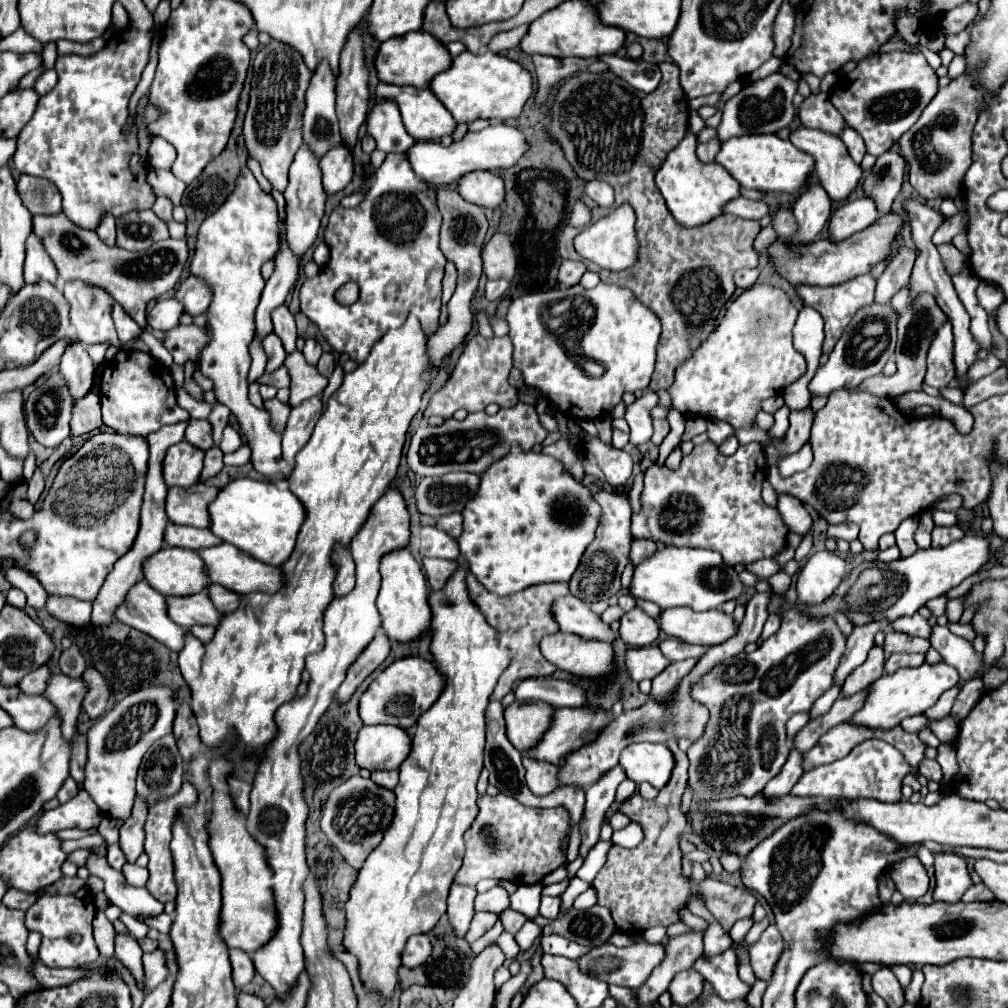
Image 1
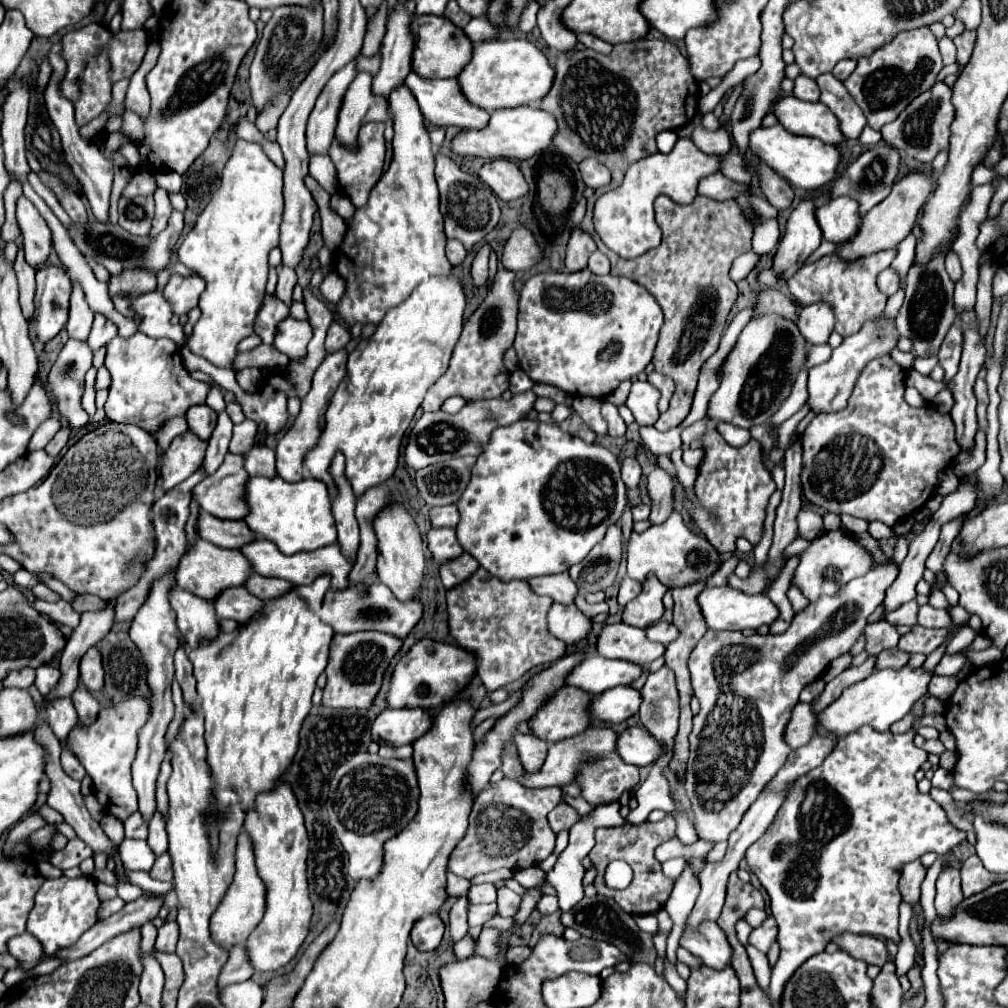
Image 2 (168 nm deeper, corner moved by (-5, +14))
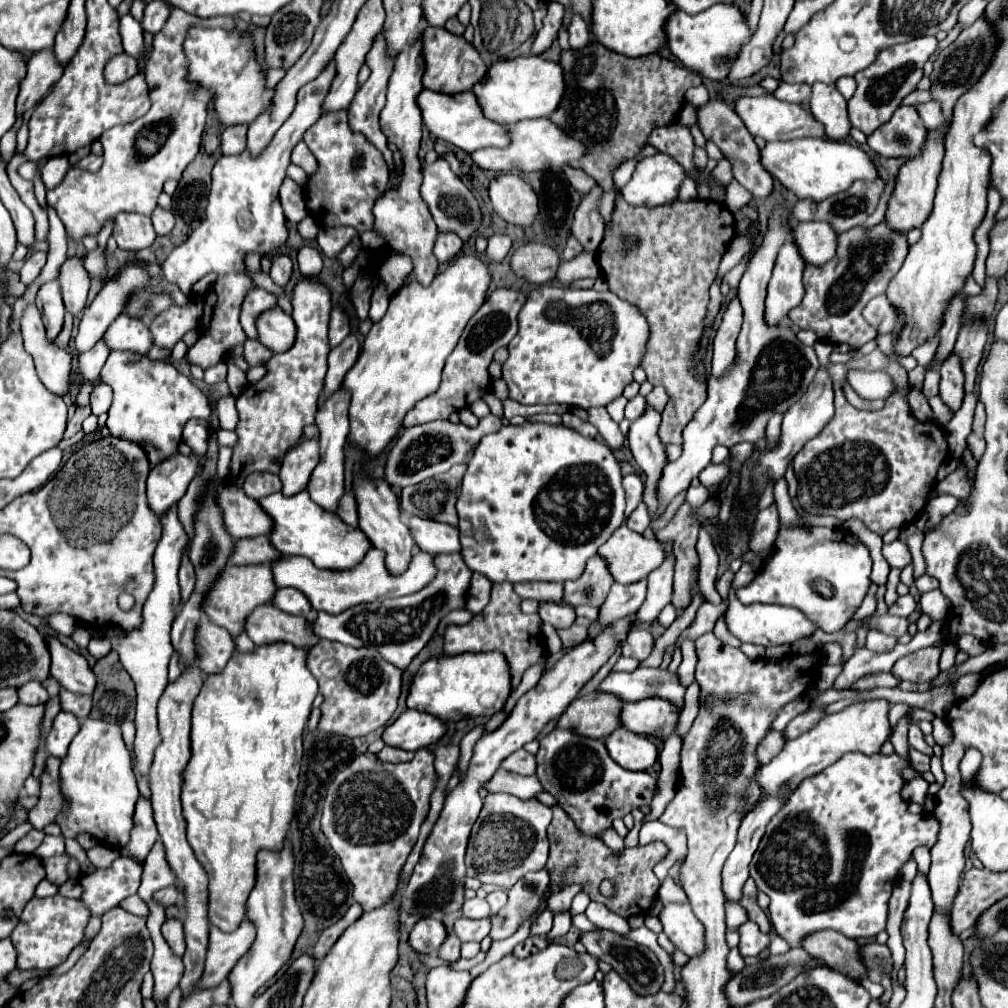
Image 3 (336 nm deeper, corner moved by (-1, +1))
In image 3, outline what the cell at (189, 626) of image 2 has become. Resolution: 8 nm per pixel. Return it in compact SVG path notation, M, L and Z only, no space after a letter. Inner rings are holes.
M203 618L197 628L197 644L201 654L201 670L207 676L221 672L235 652L233 636L225 628L213 626L207 618Z

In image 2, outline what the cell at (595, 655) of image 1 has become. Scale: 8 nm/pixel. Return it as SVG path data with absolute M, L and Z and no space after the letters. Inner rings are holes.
M553 603L547 613L547 627L553 637L563 643L579 643L591 633L591 619L587 619L575 605Z

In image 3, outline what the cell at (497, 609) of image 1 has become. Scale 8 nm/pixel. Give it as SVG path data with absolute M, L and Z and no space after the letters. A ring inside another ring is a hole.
M509 582L505 584L493 584L491 590L491 600L487 604L487 608L477 614L469 624L457 626L457 624L449 624L445 628L443 634L443 652L445 656L455 656L455 654L463 654L463 652L491 652L491 650L499 650L505 654L509 666L511 666L511 676L513 676L513 688L517 688L517 684L521 682L523 672L533 666L535 662L541 662L545 658L545 638L541 634L541 626L539 626L539 616L531 614L525 616L519 610L519 604L513 604L513 586Z

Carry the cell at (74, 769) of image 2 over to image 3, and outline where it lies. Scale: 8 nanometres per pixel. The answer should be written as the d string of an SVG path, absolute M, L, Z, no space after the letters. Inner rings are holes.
M49 756L49 762L45 762L45 774L39 778L39 802L29 810L27 816L27 822L37 830L43 830L47 824L55 822L55 816L65 808L65 800L59 790L59 764L61 760Z

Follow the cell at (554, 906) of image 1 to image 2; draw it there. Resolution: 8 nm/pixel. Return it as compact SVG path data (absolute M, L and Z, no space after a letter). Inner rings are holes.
M543 895L537 903L537 909L543 913L543 915L549 915L549 913L555 913L559 909L557 905L557 895Z

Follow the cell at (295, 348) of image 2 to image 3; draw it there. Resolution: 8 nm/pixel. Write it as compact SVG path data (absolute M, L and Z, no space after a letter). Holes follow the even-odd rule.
M275 306L273 310L265 310L257 318L257 332L259 342L271 352L285 352L289 350L289 346L293 346L297 328L291 316L285 314L279 306Z

